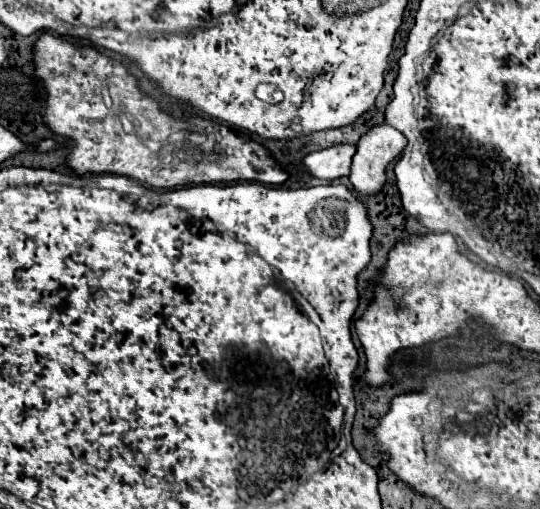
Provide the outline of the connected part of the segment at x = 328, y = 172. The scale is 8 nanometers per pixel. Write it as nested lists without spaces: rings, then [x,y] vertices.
[[[340,143],[328,149],[320,149],[304,157],[304,167],[318,179],[338,179],[350,173],[350,161],[356,153],[356,145]]]

